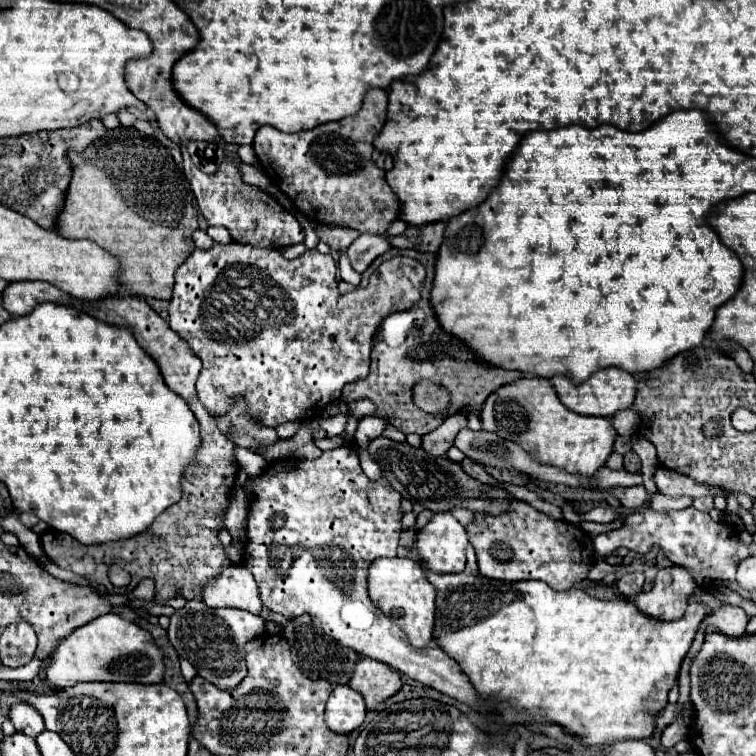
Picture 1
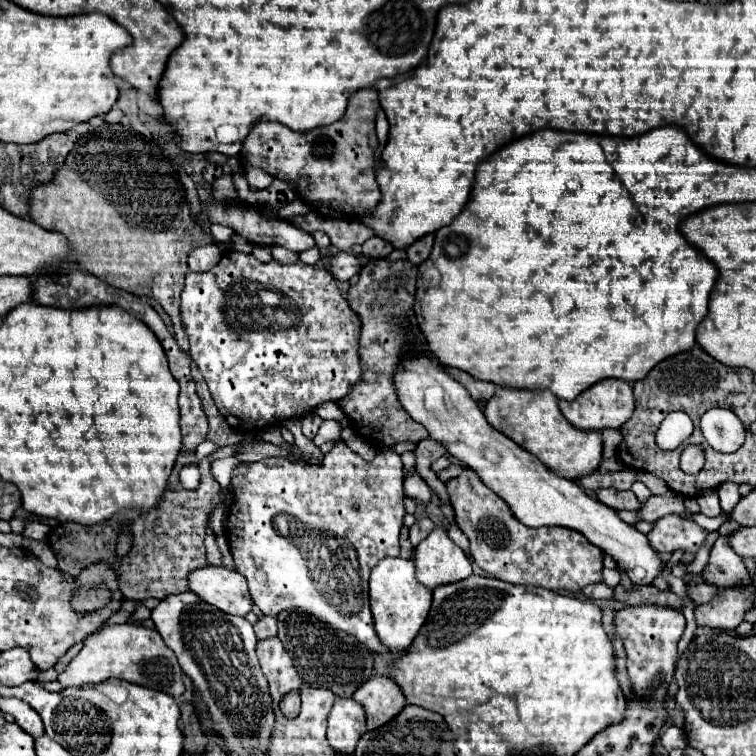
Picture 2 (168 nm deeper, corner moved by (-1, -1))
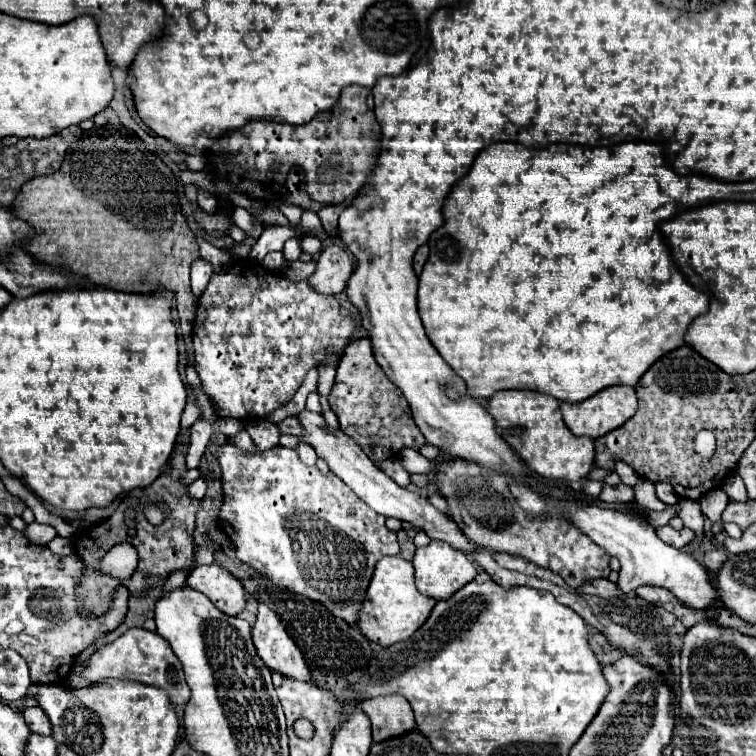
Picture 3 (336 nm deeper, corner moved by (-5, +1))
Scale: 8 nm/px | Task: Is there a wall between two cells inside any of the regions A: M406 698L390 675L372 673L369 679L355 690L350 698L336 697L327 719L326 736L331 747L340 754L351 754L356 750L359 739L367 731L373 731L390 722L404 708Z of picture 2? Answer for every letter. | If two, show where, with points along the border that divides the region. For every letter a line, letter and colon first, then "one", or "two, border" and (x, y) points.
A: two, border (352, 696), (364, 709), (365, 727), (367, 730)

